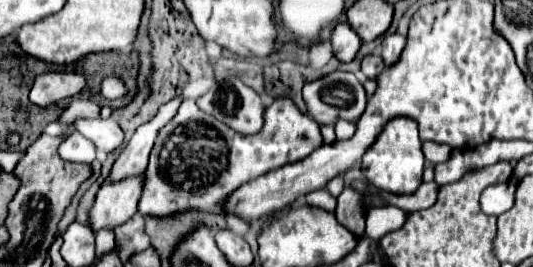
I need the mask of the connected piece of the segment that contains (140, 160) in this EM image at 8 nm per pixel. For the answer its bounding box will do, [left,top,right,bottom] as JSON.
[103,97,181,185]

